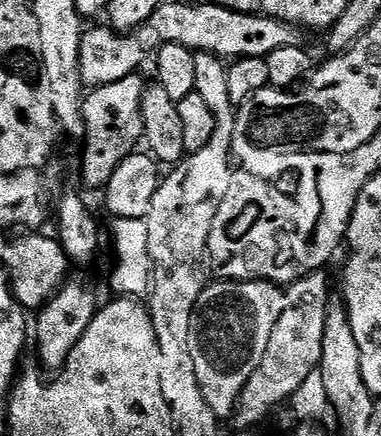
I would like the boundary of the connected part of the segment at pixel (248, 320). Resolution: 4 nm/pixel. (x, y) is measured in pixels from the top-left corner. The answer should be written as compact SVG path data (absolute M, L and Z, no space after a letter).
M220 279L206 284L205 290L199 295L191 315L189 332L191 359L195 362L195 376L203 397L220 419L232 418L243 387L247 387L247 379L251 379L259 363L263 363L267 343L271 343L271 331L275 331L275 323L279 323L279 315L283 315L285 310L286 296L286 290L280 285L273 284L272 281L222 281Z

